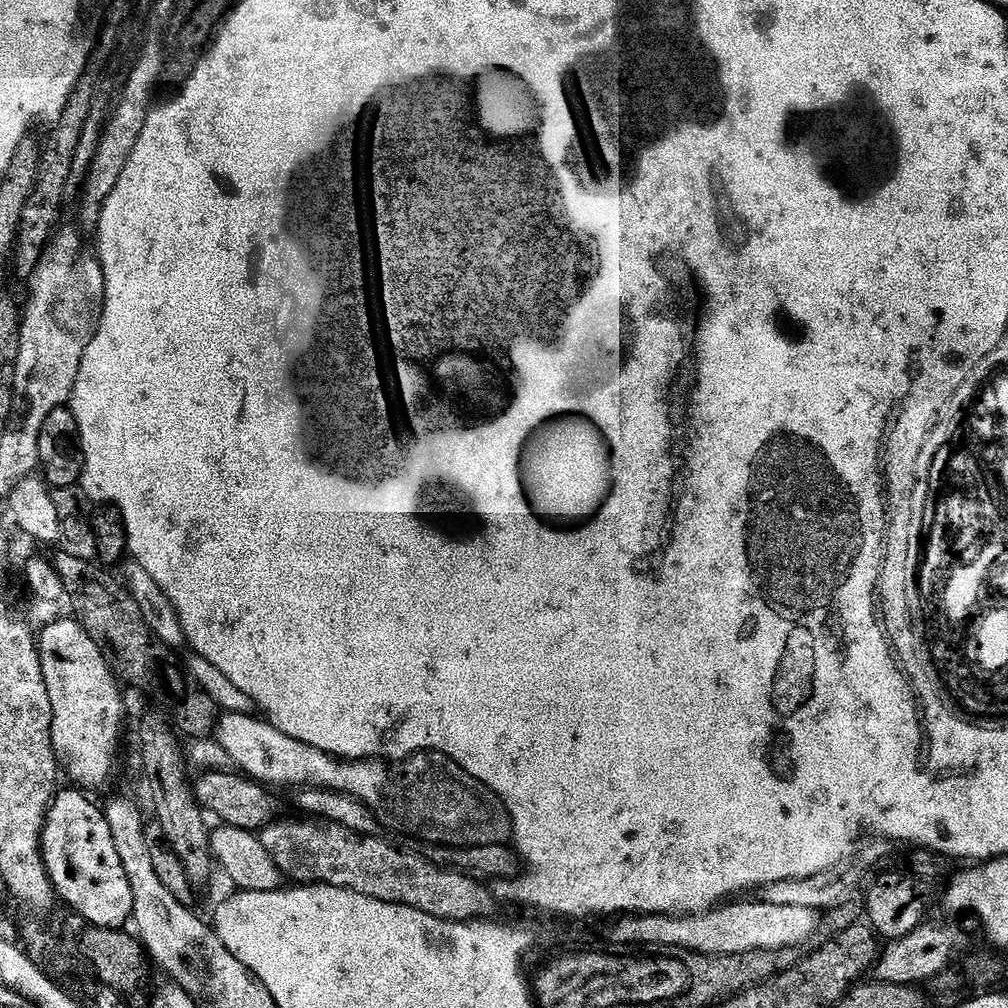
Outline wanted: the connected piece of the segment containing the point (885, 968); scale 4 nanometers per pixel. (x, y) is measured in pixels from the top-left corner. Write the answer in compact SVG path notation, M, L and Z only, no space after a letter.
M923 922L912 933L883 945L879 960L876 961L874 976L882 984L907 984L924 986L927 980L940 976L953 967L965 955L968 936L952 924L930 924Z

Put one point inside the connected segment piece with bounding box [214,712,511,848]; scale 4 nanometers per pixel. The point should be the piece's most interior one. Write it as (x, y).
(429, 796)

